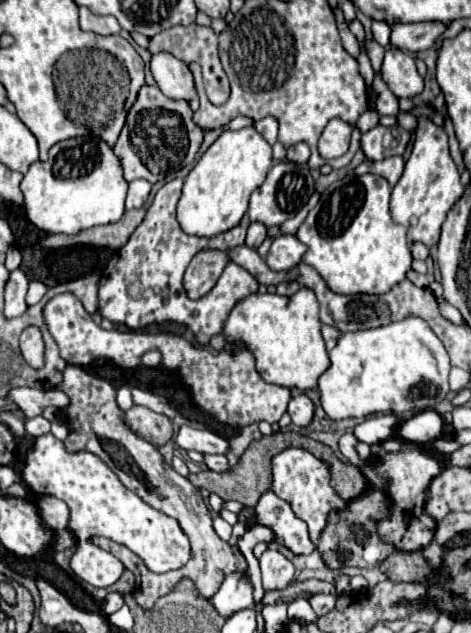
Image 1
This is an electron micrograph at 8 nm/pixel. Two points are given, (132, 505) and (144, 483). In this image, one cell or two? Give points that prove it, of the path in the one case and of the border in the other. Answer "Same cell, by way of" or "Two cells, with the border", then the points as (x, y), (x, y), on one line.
Two cells, with the border (97, 456), (109, 465), (113, 473), (119, 477), (121, 483), (127, 489), (131, 489), (147, 505), (162, 511), (165, 515), (174, 517), (182, 529)

